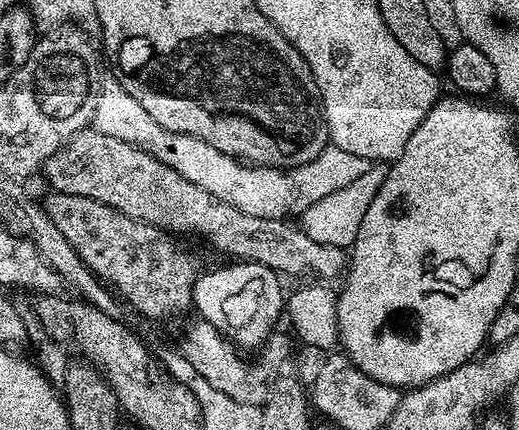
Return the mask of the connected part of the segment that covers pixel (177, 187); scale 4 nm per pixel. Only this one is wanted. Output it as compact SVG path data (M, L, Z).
M90 125L74 132L57 151L46 156L45 171L46 179L51 183L49 186L53 190L96 199L101 203L107 203L110 207L115 207L118 211L123 211L133 219L144 219L146 222L154 224L155 227L169 229L171 232L196 231L211 239L220 250L232 254L229 256L240 261L268 265L283 276L306 275L310 270L314 270L318 271L317 278L319 280L334 281L330 279L336 278L338 274L339 278L348 267L348 255L343 248L320 245L316 241L312 241L312 237L308 237L308 233L304 233L301 226L294 224L293 227L293 222L285 219L254 217L248 213L242 213L240 209L236 209L206 191L201 182L193 183L195 181L193 178L182 175L166 163L161 163L157 157L149 155L141 147L125 143L116 137L108 137L108 133L100 133Z

